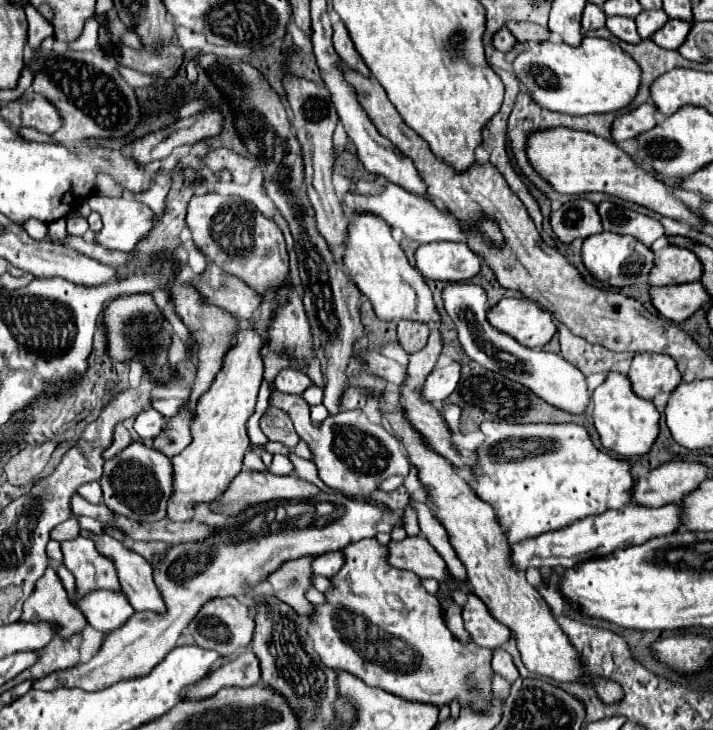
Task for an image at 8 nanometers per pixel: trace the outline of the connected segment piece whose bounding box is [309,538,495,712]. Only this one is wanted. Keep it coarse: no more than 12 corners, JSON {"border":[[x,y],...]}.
{"border":[[377,538],[309,616],[321,662],[409,702],[489,712],[491,650]]}

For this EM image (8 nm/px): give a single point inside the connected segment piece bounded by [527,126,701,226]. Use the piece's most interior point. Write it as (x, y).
(573, 162)

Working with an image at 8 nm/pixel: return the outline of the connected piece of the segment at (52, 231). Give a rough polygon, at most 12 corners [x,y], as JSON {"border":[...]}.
{"border":[[65,220],[49,224],[49,236],[55,244],[67,236]]}

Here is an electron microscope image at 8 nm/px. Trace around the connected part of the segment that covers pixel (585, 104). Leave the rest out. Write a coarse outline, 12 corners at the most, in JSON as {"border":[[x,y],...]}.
{"border":[[541,42],[513,72],[537,106],[621,110],[639,66],[617,44]]}

